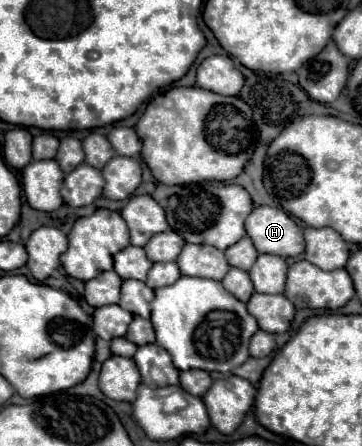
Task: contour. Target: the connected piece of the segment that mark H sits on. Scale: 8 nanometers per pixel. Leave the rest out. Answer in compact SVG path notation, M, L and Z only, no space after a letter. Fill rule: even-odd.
M255 207L245 219L245 229L259 253L297 257L305 249L303 229L279 207Z

